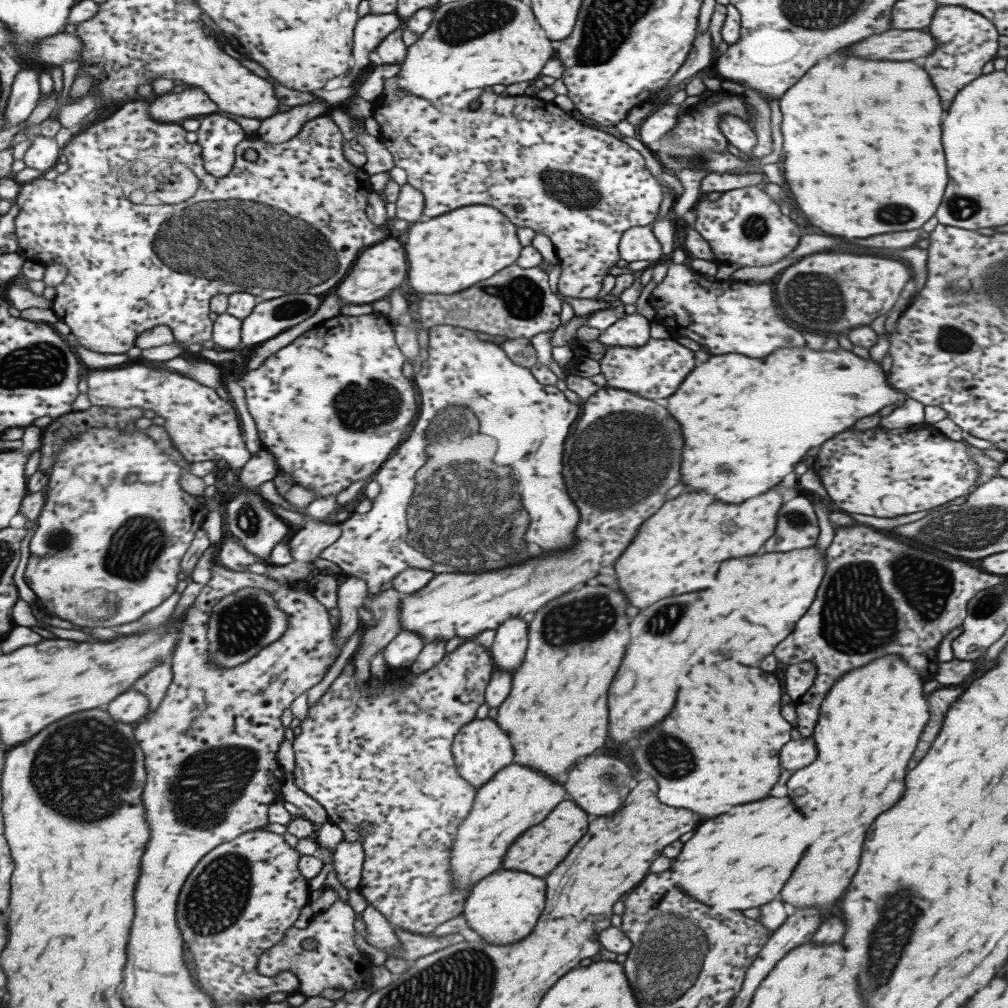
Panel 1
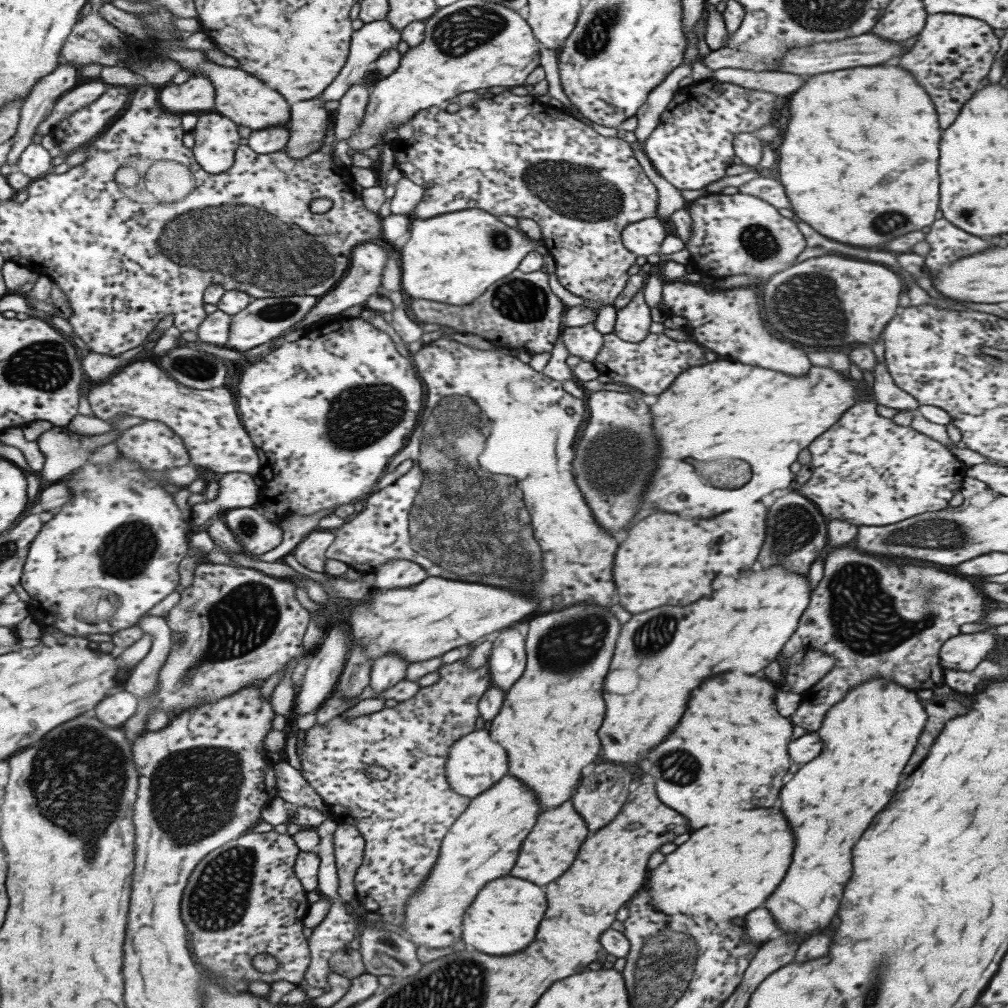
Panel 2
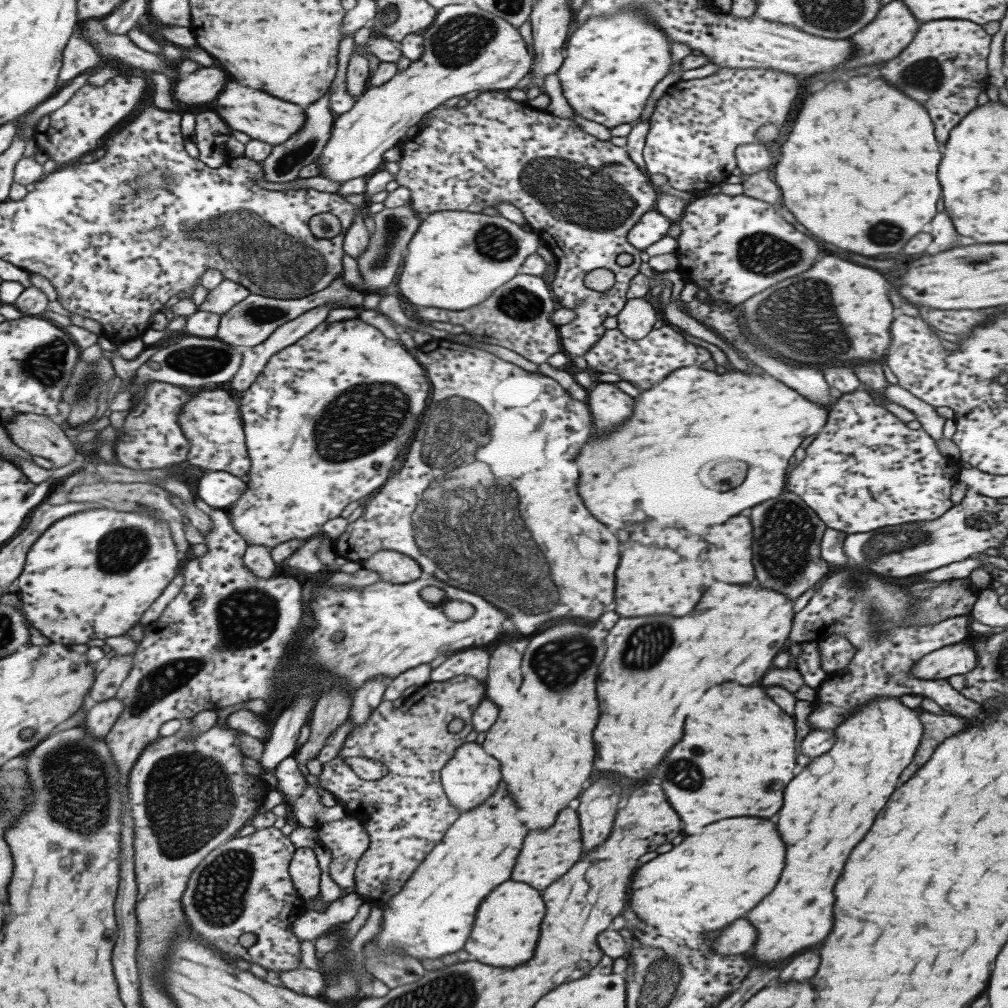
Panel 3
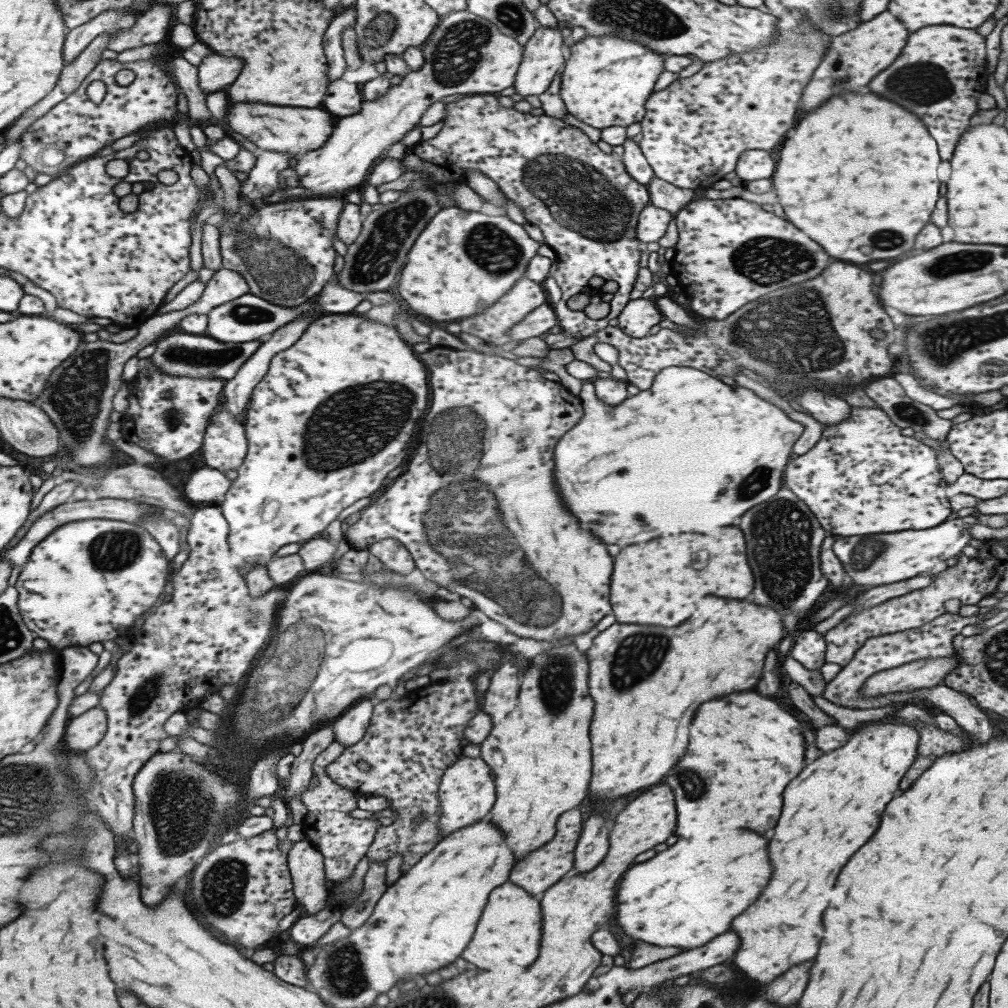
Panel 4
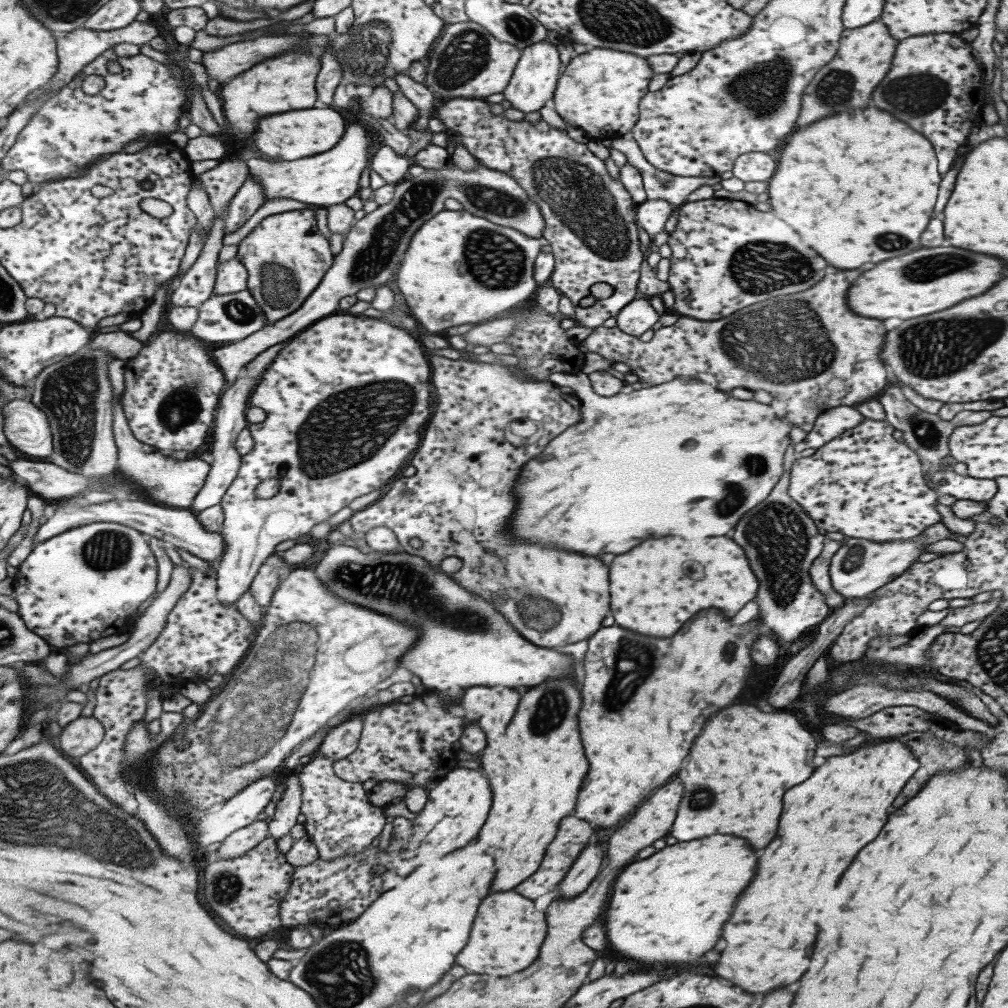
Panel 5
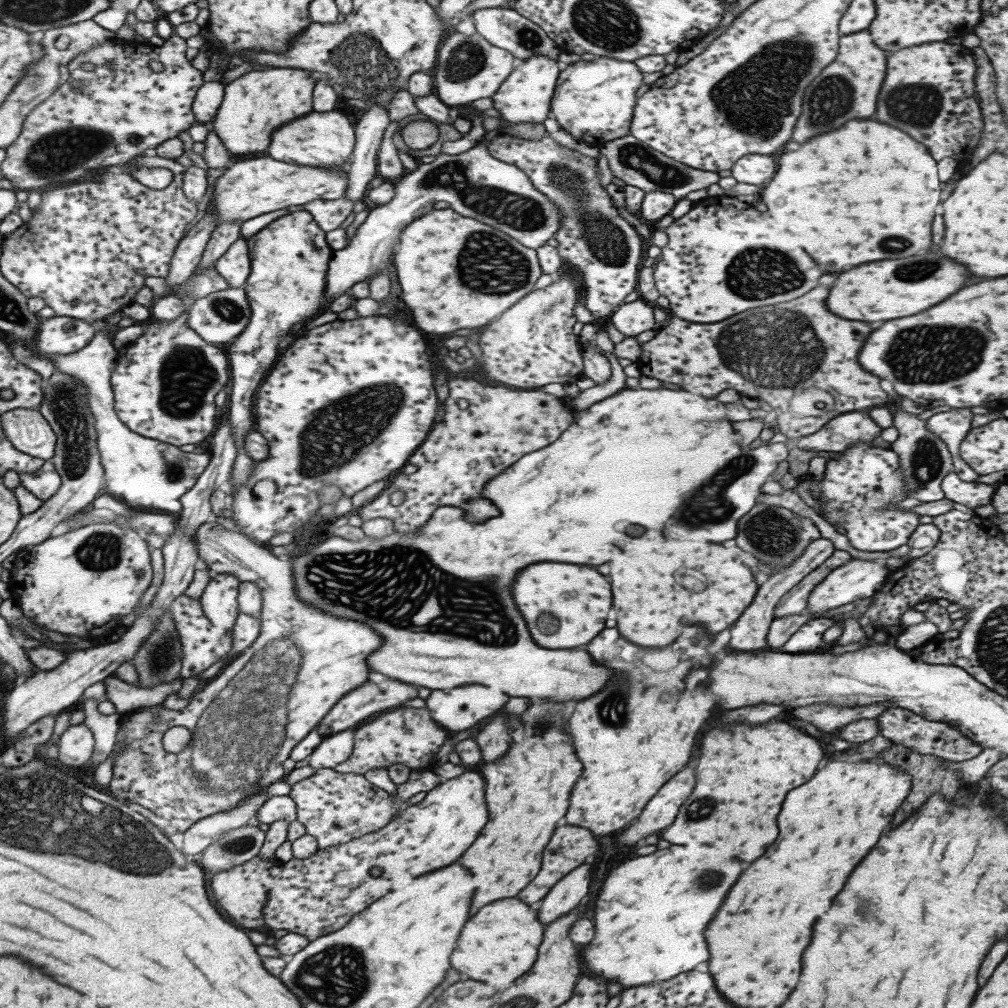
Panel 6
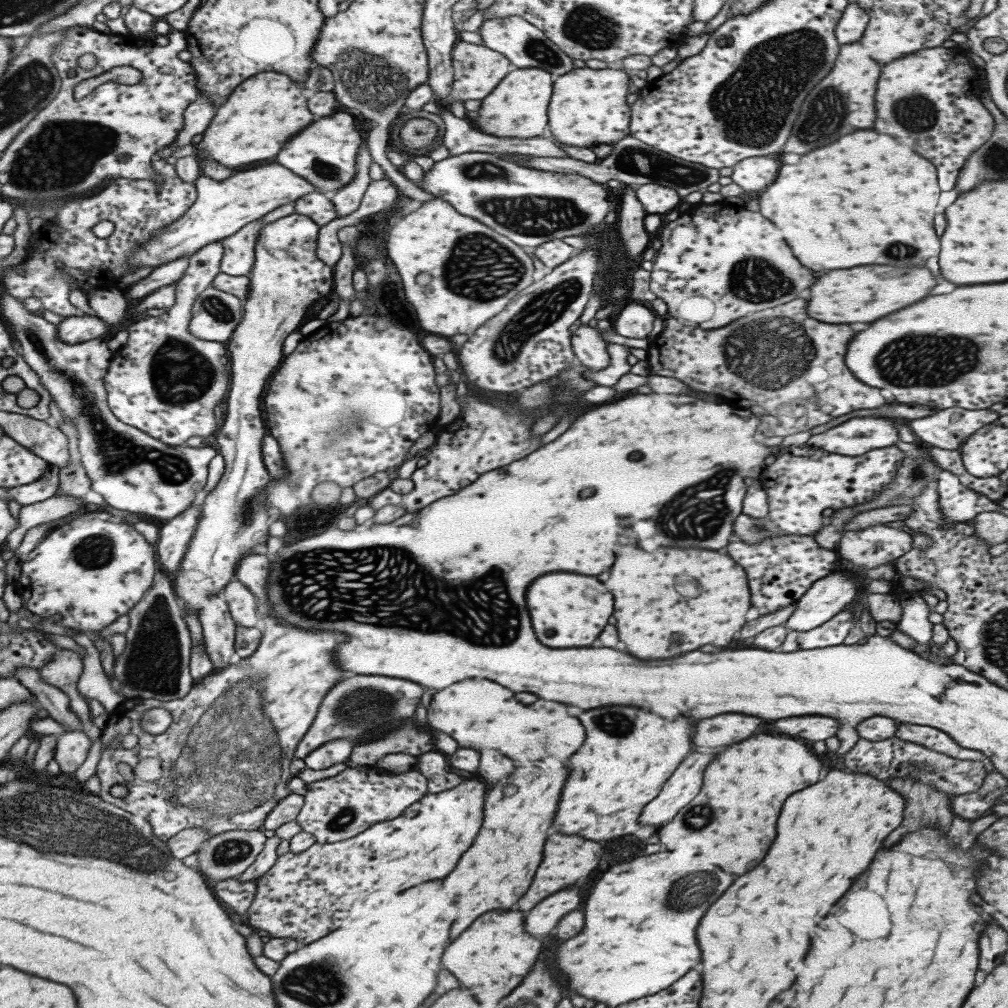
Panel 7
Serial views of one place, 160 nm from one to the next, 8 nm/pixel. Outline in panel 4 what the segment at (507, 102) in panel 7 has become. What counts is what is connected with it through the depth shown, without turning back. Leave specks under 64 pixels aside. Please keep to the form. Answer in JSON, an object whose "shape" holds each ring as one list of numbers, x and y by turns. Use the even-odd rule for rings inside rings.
{"shape":[[538,25,522,46,522,59,512,84,514,92,522,97,541,94,563,66,565,52,560,28]]}

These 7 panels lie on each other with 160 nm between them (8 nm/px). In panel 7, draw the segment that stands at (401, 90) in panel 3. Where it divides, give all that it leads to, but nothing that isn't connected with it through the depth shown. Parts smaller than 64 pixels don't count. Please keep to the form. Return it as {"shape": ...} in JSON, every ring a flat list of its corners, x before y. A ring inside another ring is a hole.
{"shape":[[457,40,450,54,452,83,446,103,454,100,482,100,499,84,499,81,512,69,505,55,489,50,485,45,478,45],[274,160,251,169,233,170,228,177,220,181,200,174,193,185,196,188,195,201,185,214,179,217,179,221,163,227,161,231,151,235,147,243,137,246,136,250,128,254,127,268,131,272,145,267,151,267,153,270,171,260,188,258,198,248,211,242,220,242,221,239,235,234,248,222,259,220,275,208,293,203,304,194,316,190,309,181,293,174]]}

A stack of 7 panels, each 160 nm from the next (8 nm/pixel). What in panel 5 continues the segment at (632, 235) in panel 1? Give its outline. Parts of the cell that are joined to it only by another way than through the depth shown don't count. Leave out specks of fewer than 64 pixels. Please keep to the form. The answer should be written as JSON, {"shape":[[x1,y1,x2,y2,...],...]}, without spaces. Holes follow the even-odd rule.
{"shape":[[648,200,637,204,635,221,650,238,664,230,665,221,675,212,671,204,661,200]]}

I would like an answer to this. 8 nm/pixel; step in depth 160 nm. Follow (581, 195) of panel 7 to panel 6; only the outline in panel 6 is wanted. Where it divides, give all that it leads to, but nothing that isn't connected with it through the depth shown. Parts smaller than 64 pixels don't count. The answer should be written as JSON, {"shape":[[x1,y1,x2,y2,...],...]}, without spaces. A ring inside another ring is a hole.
{"shape":[[492,131,485,132,483,139,469,150,454,155,438,153,432,162,419,163,415,170,399,177,400,181,392,185,394,195,391,201,369,209,367,218,357,226,349,242,342,249,332,251,325,275,322,306,312,316,324,311,332,299,345,293,353,284,368,281,385,271,383,268,388,266,403,226,423,217,436,202,446,202,456,214,491,226,533,250,553,238,561,226,559,209,531,186,522,170,493,158,487,152,486,140,495,135]]}

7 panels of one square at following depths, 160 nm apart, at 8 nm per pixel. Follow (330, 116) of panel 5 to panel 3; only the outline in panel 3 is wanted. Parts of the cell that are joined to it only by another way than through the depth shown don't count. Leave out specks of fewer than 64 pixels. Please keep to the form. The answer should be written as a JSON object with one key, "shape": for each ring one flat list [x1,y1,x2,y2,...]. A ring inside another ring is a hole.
{"shape":[[233,80,226,82,215,97,213,112,216,112,231,130,244,132,251,139,266,142,273,147,286,141,293,132,301,129,303,124,303,110,299,106,283,102,279,98,271,98,269,94,263,94,259,90,247,90,245,86,239,86,239,82]]}

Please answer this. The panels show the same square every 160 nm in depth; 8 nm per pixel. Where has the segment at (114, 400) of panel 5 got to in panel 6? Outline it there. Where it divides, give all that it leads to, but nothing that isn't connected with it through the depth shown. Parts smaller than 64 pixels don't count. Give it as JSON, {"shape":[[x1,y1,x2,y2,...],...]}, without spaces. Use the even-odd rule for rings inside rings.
{"shape":[[121,308,104,318,109,329,95,332,93,339,81,350,65,355,33,354,46,358,55,365,55,371,68,374,76,383,83,385,88,411,94,418,96,450,103,467,105,492,123,501,131,508,163,510,169,514,180,511,180,497,185,494,204,472,209,462,209,453,182,452,178,447,131,432,118,418,113,406,113,393,109,379,120,355,112,346,112,334,121,319]]}

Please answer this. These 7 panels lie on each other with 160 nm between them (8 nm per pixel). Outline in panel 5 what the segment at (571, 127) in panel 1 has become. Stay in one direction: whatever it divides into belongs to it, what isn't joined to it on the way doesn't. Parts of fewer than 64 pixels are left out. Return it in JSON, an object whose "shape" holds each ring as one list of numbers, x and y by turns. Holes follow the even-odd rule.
{"shape":[[448,99,437,104,433,116,443,123,445,131,451,132,446,139,446,150,462,146,482,166,509,174,527,193,527,197,539,208,543,216,543,237,551,247,554,266,549,275,551,286,568,298,573,305,571,320,585,328,595,328,604,320,615,316,628,302,635,298,639,266,644,262,639,251,635,208,637,204,623,188,619,179,609,177,603,161,593,155,583,143,569,138,564,130,550,127,543,119,535,124,526,121,511,121,489,111,489,104,483,99],[605,282,612,287,612,295,597,299,589,307,578,305,580,298,589,296,589,286]]}

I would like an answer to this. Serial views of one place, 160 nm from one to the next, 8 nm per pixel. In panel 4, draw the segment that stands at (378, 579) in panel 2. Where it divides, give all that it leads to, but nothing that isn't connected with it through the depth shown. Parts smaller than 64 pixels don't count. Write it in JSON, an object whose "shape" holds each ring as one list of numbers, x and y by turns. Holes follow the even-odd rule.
{"shape":[[384,538,370,544,367,551,368,554,377,558,387,570,401,574,401,576,407,576,416,567,407,549,391,538]]}

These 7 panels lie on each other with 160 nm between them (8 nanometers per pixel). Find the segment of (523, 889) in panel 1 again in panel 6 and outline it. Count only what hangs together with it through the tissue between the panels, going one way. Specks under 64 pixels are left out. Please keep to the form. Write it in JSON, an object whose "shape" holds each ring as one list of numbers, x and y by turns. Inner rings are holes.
{"shape":[[517,898,491,902,475,912,465,922,455,952,449,958,451,968,467,974,471,980,493,984,497,990,507,988,515,978,531,968,541,942,543,926,537,920,537,912]]}

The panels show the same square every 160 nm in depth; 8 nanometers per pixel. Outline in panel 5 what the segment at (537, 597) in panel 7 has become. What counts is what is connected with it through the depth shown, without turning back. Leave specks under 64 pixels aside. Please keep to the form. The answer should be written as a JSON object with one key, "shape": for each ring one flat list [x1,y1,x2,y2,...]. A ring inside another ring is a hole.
{"shape":[[429,356,427,358,429,366,431,366,431,386,433,386,433,392,435,392,435,410,431,414,426,422,425,439,424,442,419,443,417,449,415,449,415,454,411,458,410,465,414,466,415,474,409,478,401,477,397,479,390,490,382,497,382,499,377,499,374,503,371,503,367,508,360,510,359,512,354,512,349,518,349,524,353,531,356,532,367,532,376,526,384,526,395,533,396,539,401,546,403,552,411,552,413,550,409,548,409,538,418,538,421,540,421,548,415,548,415,556,423,558,429,566,437,568,439,570,439,562,447,556,455,556,455,558,461,558,461,568,453,574,449,574,451,578,455,578,455,582,459,586,463,586,463,590,471,592,471,594,477,594,481,598,491,598,493,601,494,609,499,610,505,620,529,642,533,642,535,646,563,646,563,644,573,644,573,642,579,642,579,640,585,640,589,638,595,630,601,628,601,620,603,616,607,614,609,610,609,594,607,594,607,566,597,560,597,558,591,558,591,556,581,556,581,554,571,554,567,550,551,550,551,548,543,548,543,546,535,546,535,544,521,544,521,542,513,542,509,536,507,536,507,524,509,524,511,514,515,510,515,498,514,490,516,486,517,475,522,469,522,465,528,461,529,458,533,458,538,454,541,454,542,448,545,446,539,444,539,446,513,446,509,444,505,438,503,438,503,430,509,422,513,420,533,420,533,422,539,422,543,426,543,438,545,440,551,440,555,438,558,434,561,434,568,426,574,425,580,419,579,410,579,399,571,393,562,393,559,386,545,381,536,381,535,379,530,379,529,377,524,377,520,375,516,368,511,365,495,365,493,363,481,363,476,361,468,361,467,357,461,356,461,359,451,360,447,358,441,358,441,356],[406,490,411,491,411,494,404,494],[503,554,503,556,501,556],[467,570,467,572,463,572],[525,596,539,596,539,598,545,598,545,600,551,600,551,602,545,602,545,600,537,600,537,598,529,598,529,600,523,600],[521,600,521,602,519,602],[497,602,503,602,503,604,497,604],[551,604,559,610,559,620,557,620,557,612,555,608,551,608],[519,606,519,608,517,608],[519,610,519,612,517,612],[529,614,529,616,527,616],[541,620,551,620,549,626,541,626],[527,624,527,626,525,626],[529,628,535,628,537,634,531,634]]}

